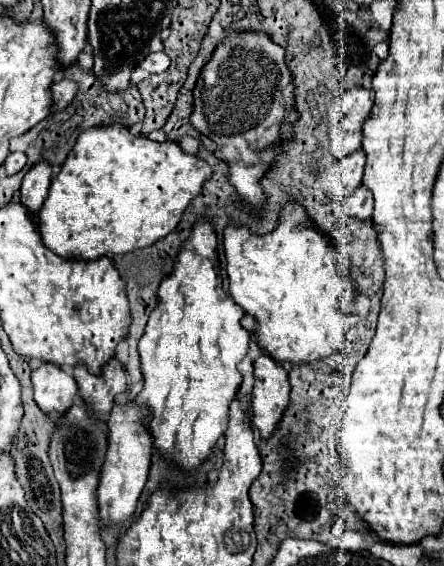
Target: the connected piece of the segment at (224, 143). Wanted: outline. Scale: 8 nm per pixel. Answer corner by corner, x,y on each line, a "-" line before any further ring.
238,31
238,33
226,35
224,41
222,41
220,45
216,45
216,49
214,49
210,61
202,67
200,77
198,77
198,81
196,81
196,87
194,87
192,95
194,95
194,107
192,107
192,115
190,115
190,125
192,125
200,135
204,135
204,137
208,137
210,141
216,143
214,155
216,155
218,159
222,159
222,161
228,165
228,181
230,181
230,185
236,189
240,201
248,203
248,205
252,207
252,211
260,213
260,209
264,209
264,203
266,203
266,193
264,193
264,189
262,189
262,185
260,185
260,179
262,179
262,177
266,175
266,171
274,165
276,153
280,153
280,149
292,139
292,125
294,125
294,123
298,121
298,117
300,117
300,115
296,113
296,107
294,107
296,87
292,85
292,71
288,69
284,47
280,47
278,43
274,43
272,37
270,37
268,33
264,33
264,31

